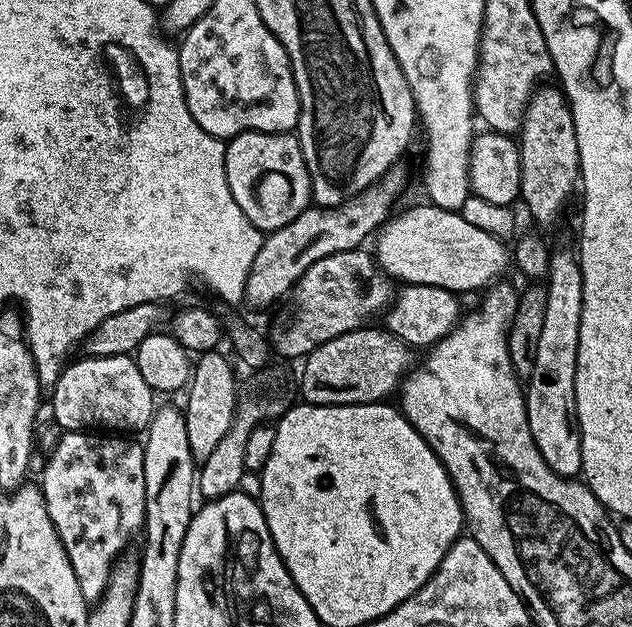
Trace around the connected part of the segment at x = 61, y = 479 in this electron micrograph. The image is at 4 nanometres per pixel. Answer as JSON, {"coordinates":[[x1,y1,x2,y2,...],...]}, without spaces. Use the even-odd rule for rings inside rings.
{"coordinates":[[83,430,65,431,62,436,46,460,40,487,48,506,48,518,52,518,52,526,56,526,60,542,64,542,68,562,72,562,72,570,76,574,76,582,80,582,80,594,84,594,88,602,97,602,108,586,110,573,125,553,122,551,129,546,130,539,137,532,139,535,143,531,146,523,143,448,139,441,134,442,132,440,135,439,118,434]]}

